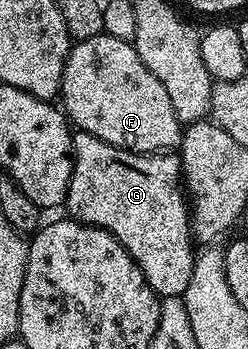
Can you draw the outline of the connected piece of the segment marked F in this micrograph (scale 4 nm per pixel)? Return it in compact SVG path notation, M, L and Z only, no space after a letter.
M110 34L72 43L63 68L59 102L65 117L80 133L95 136L120 150L156 154L182 145L183 124L175 116L175 108L171 108L171 96L155 80L151 68L139 60L133 43L115 40Z

